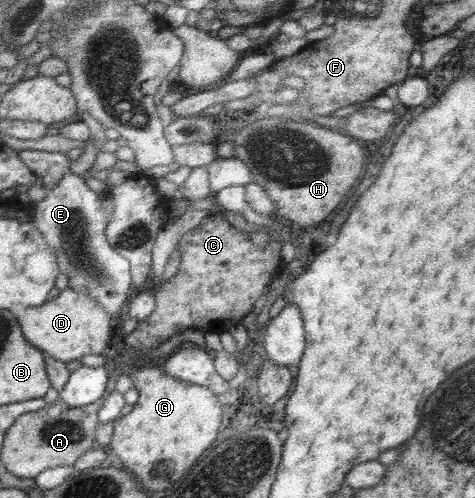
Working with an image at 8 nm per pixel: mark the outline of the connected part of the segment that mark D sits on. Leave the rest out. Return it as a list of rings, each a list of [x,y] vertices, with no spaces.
[[[66,287],[50,302],[44,302],[38,308],[26,308],[26,312],[17,318],[24,338],[38,350],[42,350],[54,360],[70,362],[80,360],[84,354],[103,354],[109,345],[112,326],[116,321],[94,299],[86,298],[86,294],[78,294]]]

